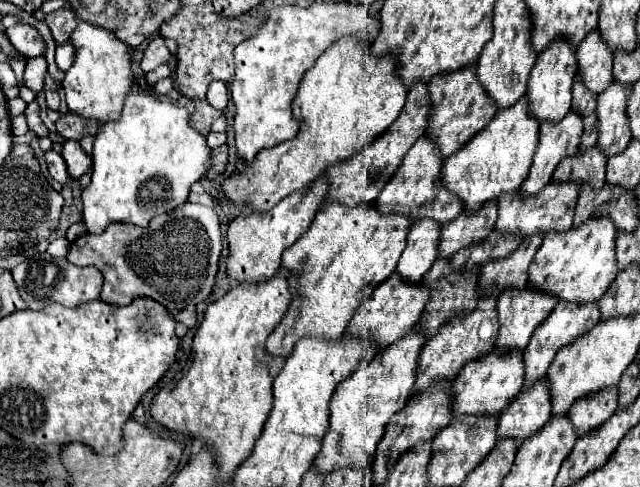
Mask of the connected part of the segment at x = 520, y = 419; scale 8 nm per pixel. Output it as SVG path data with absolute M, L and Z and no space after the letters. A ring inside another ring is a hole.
M547 377L533 385L523 385L519 395L507 405L499 417L499 439L511 437L517 443L535 435L551 417L551 393Z

